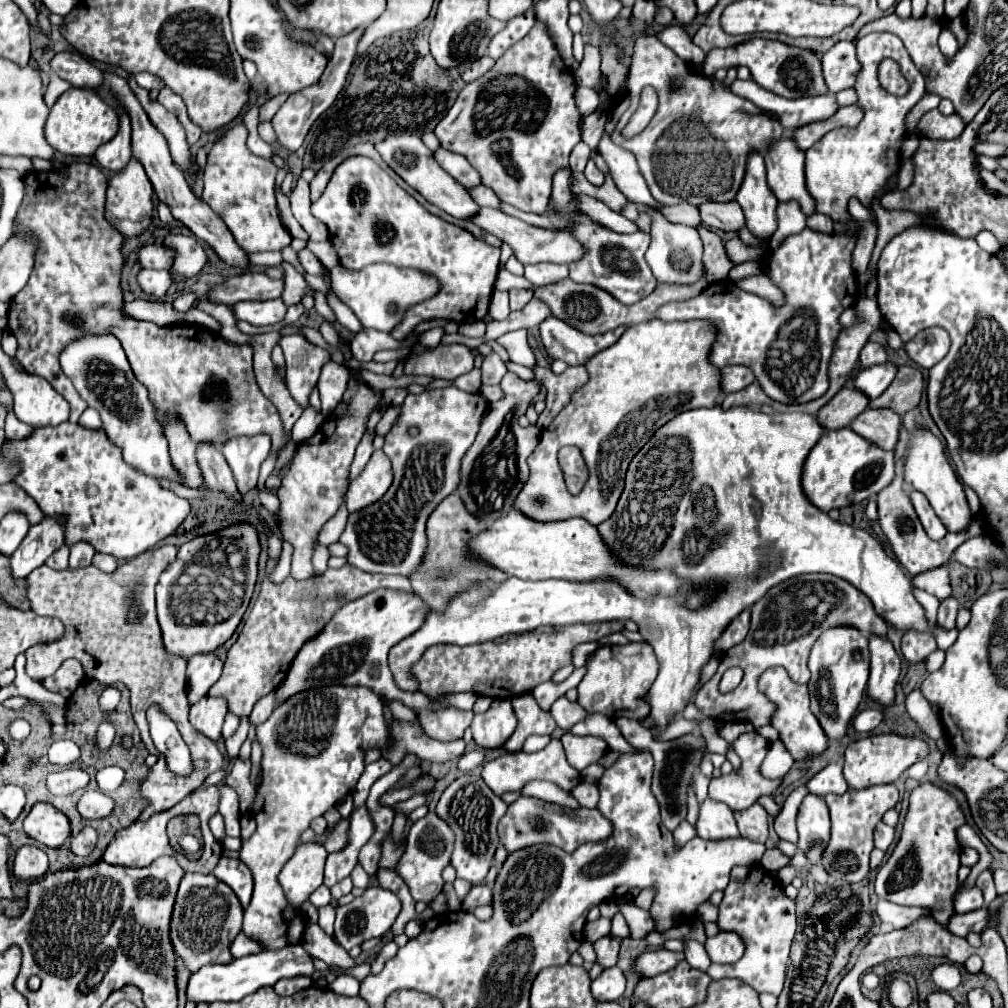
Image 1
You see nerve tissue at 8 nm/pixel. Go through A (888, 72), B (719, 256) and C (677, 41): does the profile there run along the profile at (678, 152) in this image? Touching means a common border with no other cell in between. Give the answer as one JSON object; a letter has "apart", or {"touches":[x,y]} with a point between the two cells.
{"A":"apart","B":"apart","C":{"touches":[673,51]}}

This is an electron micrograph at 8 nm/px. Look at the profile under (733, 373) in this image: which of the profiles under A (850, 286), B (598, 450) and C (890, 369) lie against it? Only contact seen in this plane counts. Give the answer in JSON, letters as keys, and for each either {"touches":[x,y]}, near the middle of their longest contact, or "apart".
{"A":{"touches":[743,365]},"B":{"touches":[721,382]},"C":"apart"}

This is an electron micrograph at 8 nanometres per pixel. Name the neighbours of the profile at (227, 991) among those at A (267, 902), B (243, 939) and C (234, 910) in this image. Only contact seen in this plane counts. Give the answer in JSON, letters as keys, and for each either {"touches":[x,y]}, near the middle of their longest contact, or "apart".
{"A":{"touches":[281,947]},"B":{"touches":[250,954]},"C":{"touches":[213,963]}}

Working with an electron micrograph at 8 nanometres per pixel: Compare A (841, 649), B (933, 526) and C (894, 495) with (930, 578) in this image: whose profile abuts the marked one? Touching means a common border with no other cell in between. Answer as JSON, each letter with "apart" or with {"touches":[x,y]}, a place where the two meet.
{"A":"apart","B":"apart","C":{"touches":[928,569]}}

